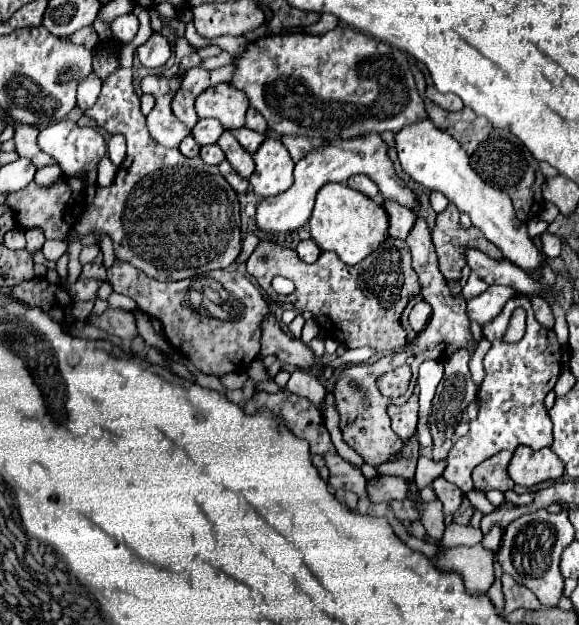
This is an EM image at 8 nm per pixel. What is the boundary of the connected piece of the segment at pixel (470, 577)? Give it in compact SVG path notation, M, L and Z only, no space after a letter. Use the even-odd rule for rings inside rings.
M481 544L443 548L437 566L441 570L457 570L471 594L487 592L493 584L493 552L485 550Z

